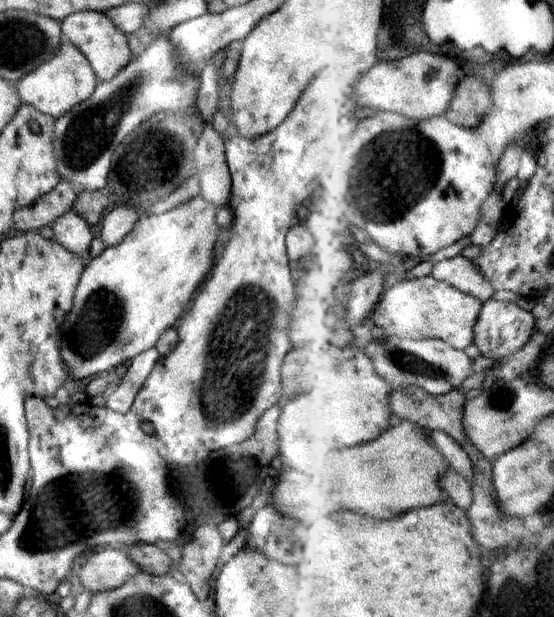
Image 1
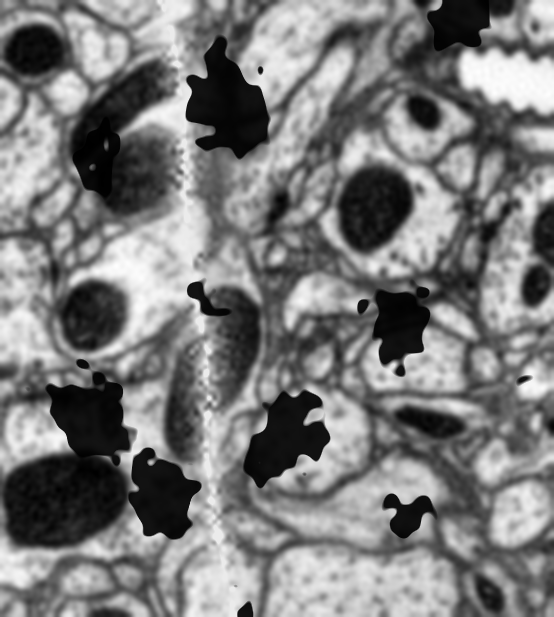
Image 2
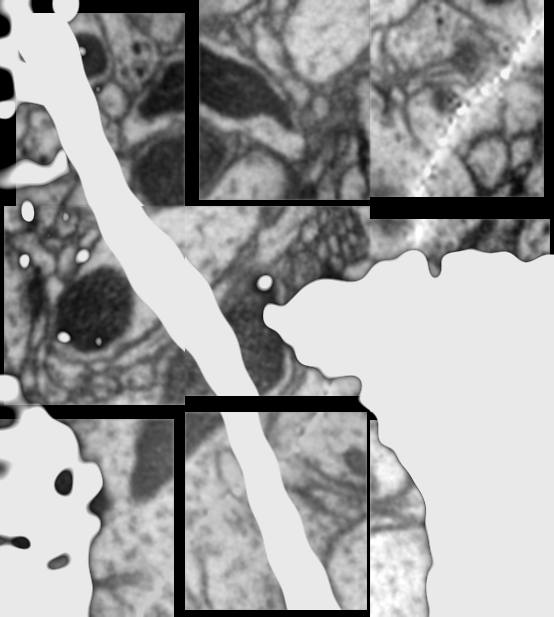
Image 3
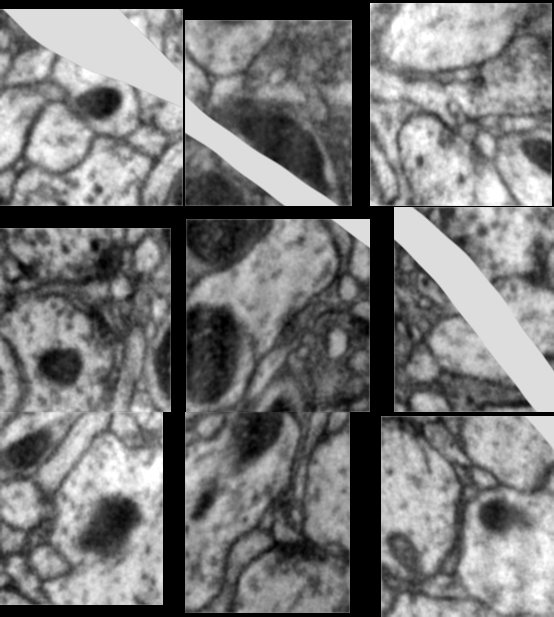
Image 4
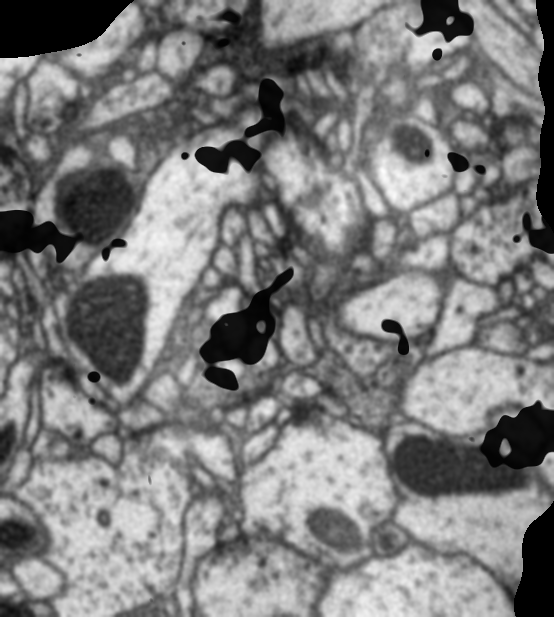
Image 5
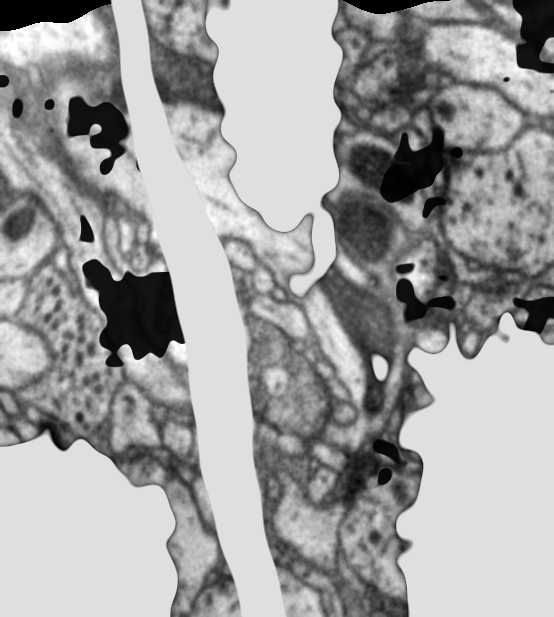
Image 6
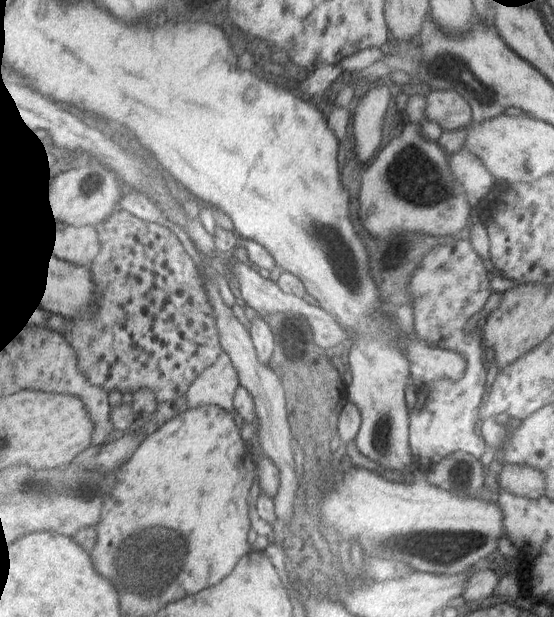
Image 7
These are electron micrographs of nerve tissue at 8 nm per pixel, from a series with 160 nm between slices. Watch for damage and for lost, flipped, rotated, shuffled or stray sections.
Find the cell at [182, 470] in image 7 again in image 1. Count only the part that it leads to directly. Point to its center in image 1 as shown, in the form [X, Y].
[339, 400]

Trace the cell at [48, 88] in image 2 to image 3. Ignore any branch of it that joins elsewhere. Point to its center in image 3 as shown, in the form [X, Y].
[113, 100]

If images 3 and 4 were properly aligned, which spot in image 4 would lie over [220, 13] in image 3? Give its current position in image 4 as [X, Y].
[275, 59]

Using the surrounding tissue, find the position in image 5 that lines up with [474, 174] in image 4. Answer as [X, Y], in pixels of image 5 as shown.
[330, 169]

